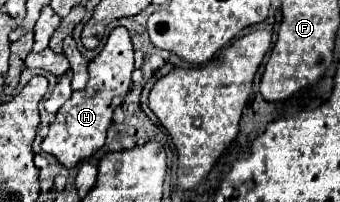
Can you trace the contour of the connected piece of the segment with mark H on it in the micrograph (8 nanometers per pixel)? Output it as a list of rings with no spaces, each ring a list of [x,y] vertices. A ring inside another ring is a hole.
[[[116,27],[110,33],[104,49],[88,63],[90,79],[86,87],[82,91],[74,91],[72,97],[68,99],[68,105],[58,109],[56,119],[50,125],[46,139],[42,141],[42,149],[54,155],[68,169],[78,167],[80,161],[96,153],[106,141],[106,131],[112,123],[114,109],[122,105],[126,93],[130,91],[132,71],[134,71],[134,47],[130,35],[124,27]]]

